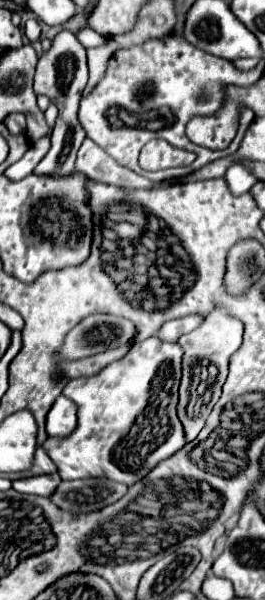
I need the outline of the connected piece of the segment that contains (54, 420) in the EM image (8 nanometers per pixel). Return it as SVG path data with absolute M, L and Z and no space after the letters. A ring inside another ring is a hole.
M61 395L47 415L47 433L51 437L65 437L77 427L77 405Z

